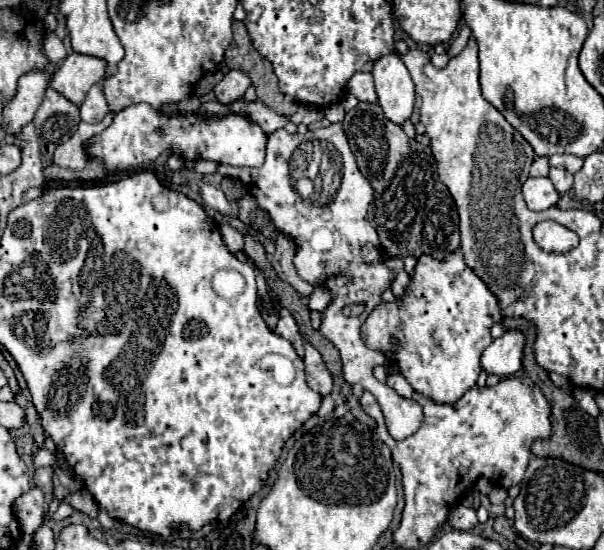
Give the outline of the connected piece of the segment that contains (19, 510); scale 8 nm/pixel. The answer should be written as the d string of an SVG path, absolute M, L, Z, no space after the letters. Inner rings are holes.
M40 487L30 489L16 501L16 517L24 533L34 533L42 525L44 515L44 493Z

